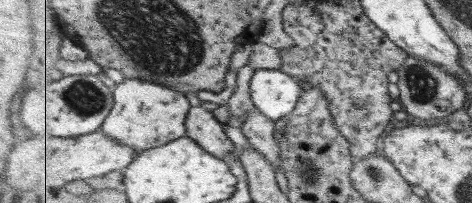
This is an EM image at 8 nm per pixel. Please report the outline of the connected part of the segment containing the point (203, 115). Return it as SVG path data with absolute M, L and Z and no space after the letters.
M200 105L192 107L187 116L187 134L201 146L213 154L213 156L227 157L229 152L235 152L235 144L229 140L229 136L223 130L223 123L215 118L215 114Z

